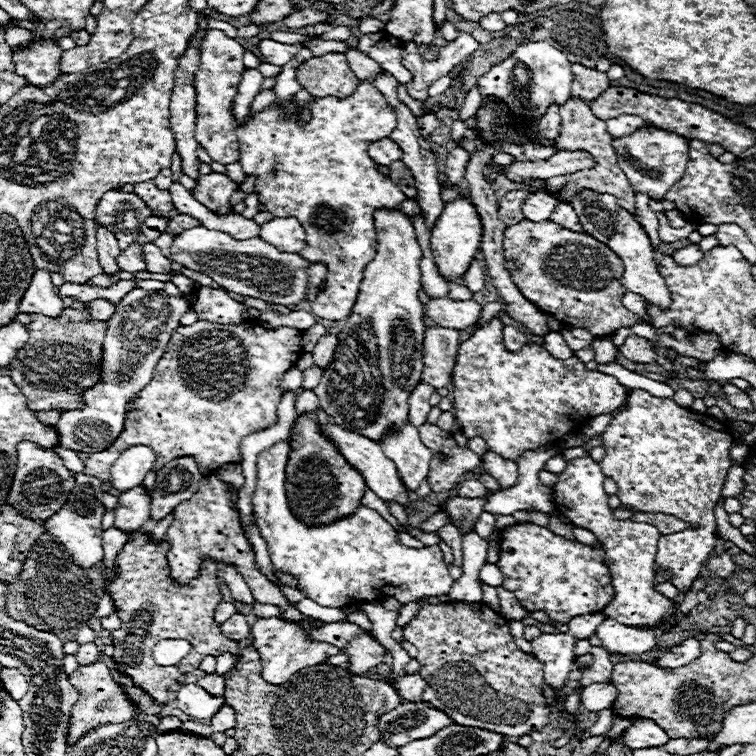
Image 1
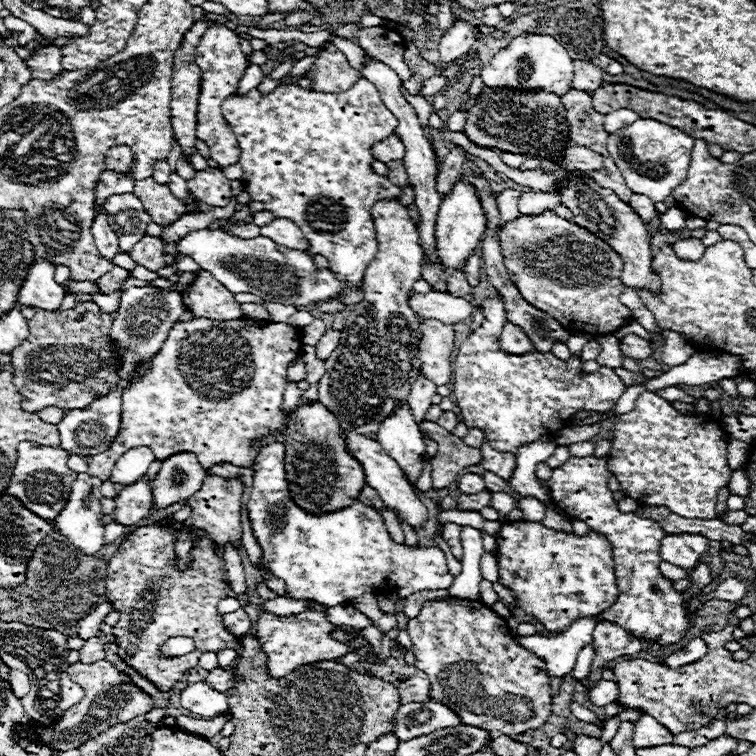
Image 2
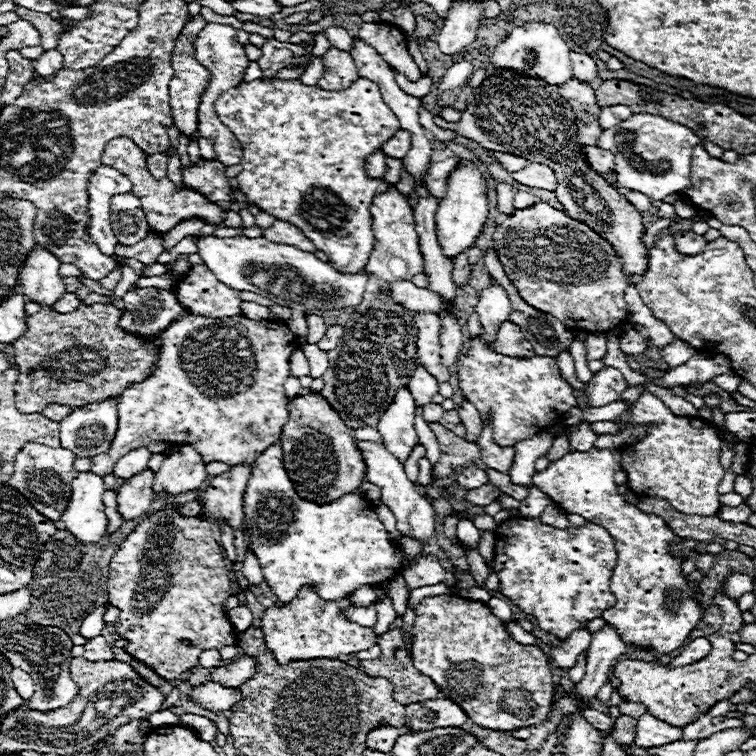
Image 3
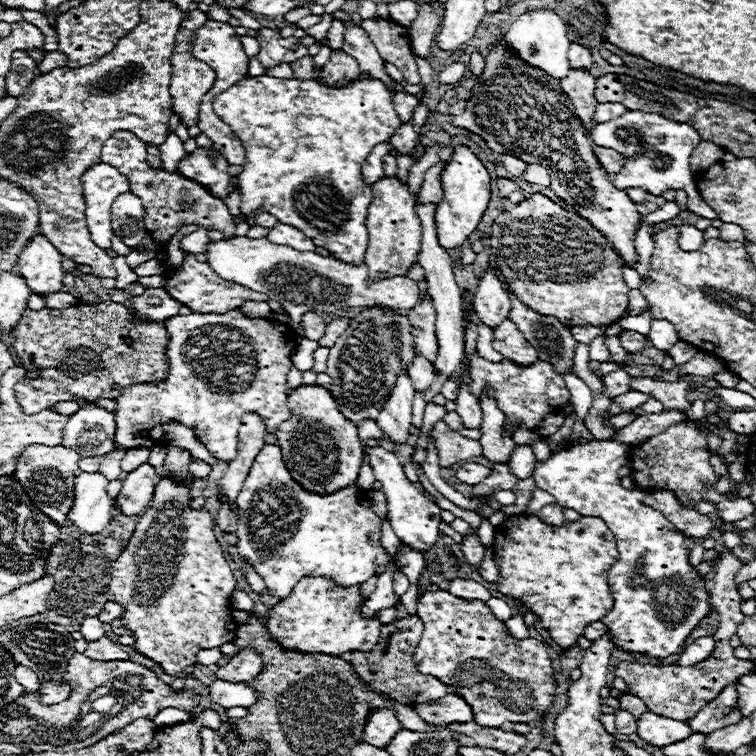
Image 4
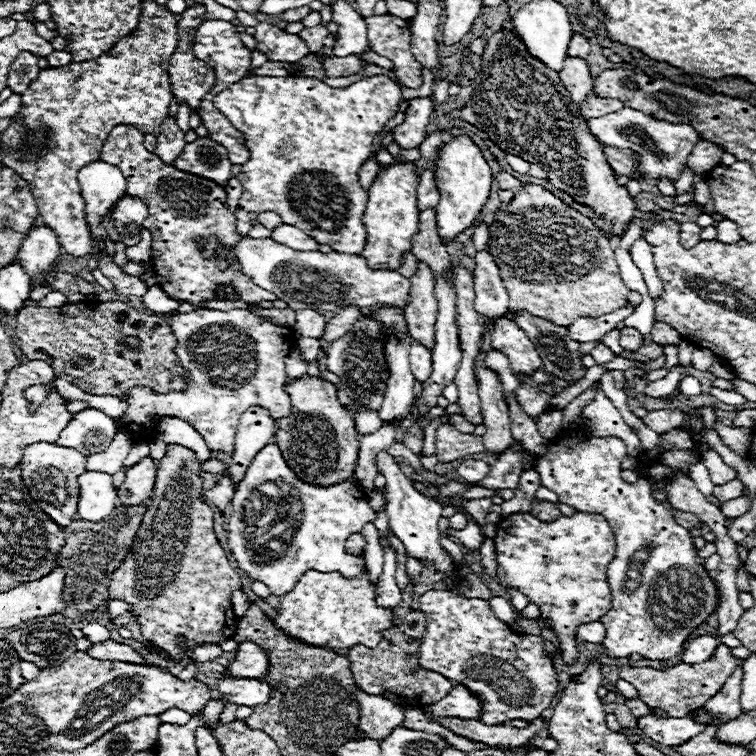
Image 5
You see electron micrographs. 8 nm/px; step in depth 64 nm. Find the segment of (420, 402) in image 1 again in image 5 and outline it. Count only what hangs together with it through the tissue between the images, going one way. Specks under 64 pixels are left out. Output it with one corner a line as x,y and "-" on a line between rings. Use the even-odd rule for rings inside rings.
412,342
410,346
410,368
416,376
416,380
424,382
428,378
428,372
432,370
432,360
430,360
430,350
420,344
420,342

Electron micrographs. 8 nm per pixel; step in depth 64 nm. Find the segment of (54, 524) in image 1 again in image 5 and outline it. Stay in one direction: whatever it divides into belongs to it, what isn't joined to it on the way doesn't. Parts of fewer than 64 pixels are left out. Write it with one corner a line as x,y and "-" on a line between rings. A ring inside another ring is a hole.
86,470
78,476
80,500
78,500
78,518
96,522
106,518
118,504
118,492
112,486
112,476
106,472

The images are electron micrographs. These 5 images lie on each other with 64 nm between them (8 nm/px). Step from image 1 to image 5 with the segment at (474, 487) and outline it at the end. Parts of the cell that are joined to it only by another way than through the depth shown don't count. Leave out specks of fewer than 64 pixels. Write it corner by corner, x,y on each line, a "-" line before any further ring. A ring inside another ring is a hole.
464,460
460,466
458,466
458,474
470,482
470,484
476,484
480,480
484,480
484,476
490,472
490,466
482,460

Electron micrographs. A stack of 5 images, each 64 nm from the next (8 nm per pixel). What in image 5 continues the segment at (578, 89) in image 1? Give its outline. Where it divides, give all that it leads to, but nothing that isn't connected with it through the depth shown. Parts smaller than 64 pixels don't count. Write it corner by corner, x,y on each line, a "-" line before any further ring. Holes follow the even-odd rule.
574,34
570,40
570,48
568,48
570,56
588,56
590,54
590,40
582,34

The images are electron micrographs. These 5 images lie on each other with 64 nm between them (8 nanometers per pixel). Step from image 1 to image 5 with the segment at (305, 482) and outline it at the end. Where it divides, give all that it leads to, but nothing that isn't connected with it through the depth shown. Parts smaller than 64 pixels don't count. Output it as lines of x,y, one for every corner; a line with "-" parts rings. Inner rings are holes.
302,376
290,380
286,386
290,396
292,416
278,420
278,432
274,436
276,444
282,450
286,464
296,472
304,482
330,486
354,476
354,466
358,460
358,440
352,412
348,412
338,396
336,386
320,376

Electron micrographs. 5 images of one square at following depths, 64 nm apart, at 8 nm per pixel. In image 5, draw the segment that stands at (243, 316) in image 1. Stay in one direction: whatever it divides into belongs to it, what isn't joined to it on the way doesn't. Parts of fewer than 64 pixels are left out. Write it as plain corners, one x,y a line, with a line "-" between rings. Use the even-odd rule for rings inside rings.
118,124
108,134
102,150
100,160
108,162
122,170
126,178
126,196
140,198
148,206
148,216
144,220
144,228
152,232
152,266
158,284
172,296
174,300
198,304
202,300
214,300
214,286
216,284
232,284
240,294
240,300
246,302
266,302
278,300
276,294
256,286
244,272
240,262
232,256
234,262
230,268
220,270
216,266
216,252
210,258
204,258
206,248
198,248
196,240
208,244
210,236
218,238
218,246
236,246
244,236
236,230
236,216
226,202
224,186
206,180
202,176
192,176
166,164
154,152
144,148
144,138
140,130

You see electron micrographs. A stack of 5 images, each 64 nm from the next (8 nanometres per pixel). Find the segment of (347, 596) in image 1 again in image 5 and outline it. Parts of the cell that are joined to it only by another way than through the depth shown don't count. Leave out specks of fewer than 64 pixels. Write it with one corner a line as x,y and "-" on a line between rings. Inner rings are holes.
268,444
256,454
256,458
248,466
244,478
240,480
230,506
232,506
232,516
228,522
228,550
230,550
232,558
246,572
246,576
250,576
252,580
264,582
270,588
270,592
276,596
288,594
306,570
342,572
342,576
352,578
352,576
358,576
358,572
364,566
362,558
348,556
344,550
346,538
352,532
360,532
366,522
376,520
376,512
364,500
364,492
360,490
360,486
354,480
344,480
344,482
338,482
334,486
304,484
288,468
288,464
286,464
286,460
284,460
284,456
276,444
-
280,522
284,522
282,534
276,532
276,536
272,536
272,538
262,538
270,530
274,534
274,530

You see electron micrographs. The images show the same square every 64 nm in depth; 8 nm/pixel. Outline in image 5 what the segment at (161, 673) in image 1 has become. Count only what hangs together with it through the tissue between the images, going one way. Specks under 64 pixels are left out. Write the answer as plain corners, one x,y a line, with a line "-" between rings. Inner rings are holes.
168,444
164,458
158,466
158,476
154,484
152,504
144,514
132,550
128,552
122,566
110,578
110,598
126,600
134,606
136,622
142,628
142,636
152,640
162,650
170,652
174,658
182,658
186,648
176,646
176,636
184,634
188,648
196,644
222,644
234,636
238,616
232,610
230,594
240,590
240,576
232,568
224,548
220,546
214,532
214,512
202,500
202,462
196,458
196,452
180,444

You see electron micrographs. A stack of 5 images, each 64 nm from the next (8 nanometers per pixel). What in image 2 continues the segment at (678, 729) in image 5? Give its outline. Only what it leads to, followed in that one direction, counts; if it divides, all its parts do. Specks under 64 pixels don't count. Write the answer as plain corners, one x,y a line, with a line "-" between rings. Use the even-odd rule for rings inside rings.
642,714
642,718
636,722
634,738
632,738
634,748
650,748
654,744
672,744
672,740
674,740
674,734
660,722
656,722
652,716

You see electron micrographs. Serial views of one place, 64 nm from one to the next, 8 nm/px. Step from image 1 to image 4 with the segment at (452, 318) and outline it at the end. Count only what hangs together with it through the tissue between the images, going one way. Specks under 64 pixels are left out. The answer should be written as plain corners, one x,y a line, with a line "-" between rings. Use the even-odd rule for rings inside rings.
238,236
234,240
220,240
208,244
208,264
218,276
226,280
236,280
256,292
268,292
272,300
280,302
284,310
292,316
292,328
302,336
300,316
304,312
336,312
350,306
370,306
382,304
396,310
408,310
418,300
418,288
414,280
406,276
378,278
370,286
366,282
366,264
346,264
334,256
320,256
316,252
298,252
288,246
272,244
268,238
246,238

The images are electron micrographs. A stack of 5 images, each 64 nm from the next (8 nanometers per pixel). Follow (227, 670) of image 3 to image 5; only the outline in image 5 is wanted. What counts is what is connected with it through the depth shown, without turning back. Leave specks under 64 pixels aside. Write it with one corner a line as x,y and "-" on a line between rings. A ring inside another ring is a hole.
244,640
240,644
234,660
228,666
228,670
234,678
240,678
240,676
262,678
262,676
266,676
268,668
270,668
270,660
268,660
266,650
250,640

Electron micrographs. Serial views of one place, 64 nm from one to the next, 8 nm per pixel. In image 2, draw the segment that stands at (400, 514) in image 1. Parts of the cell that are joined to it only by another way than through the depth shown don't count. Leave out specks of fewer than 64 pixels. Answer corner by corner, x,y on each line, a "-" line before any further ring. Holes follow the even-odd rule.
397,516
397,518
404,532
404,538
406,538
404,544
410,546
410,548
418,548
420,544
418,544
418,536
416,536
416,532
410,528
410,525
405,520
402,520
399,516

